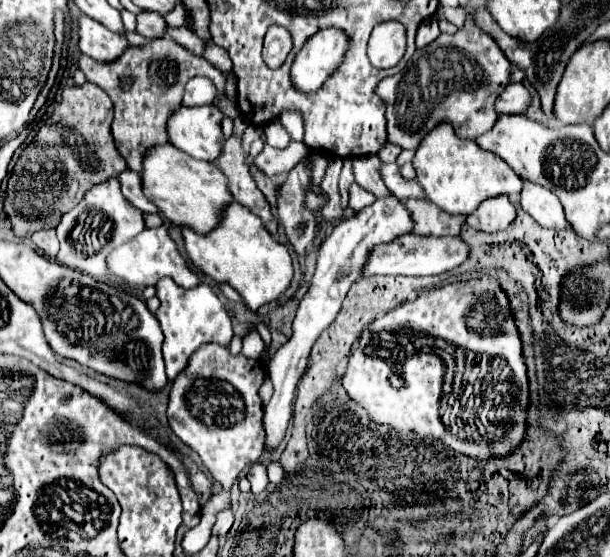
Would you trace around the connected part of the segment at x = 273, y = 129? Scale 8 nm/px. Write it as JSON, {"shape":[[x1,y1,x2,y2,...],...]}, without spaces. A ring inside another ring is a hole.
{"shape":[[280,119,270,121,270,123,266,125,264,133,268,135,268,143,270,143,272,147,276,147,276,149,284,149,284,147,290,143,290,135,288,135,288,131,284,131]]}

